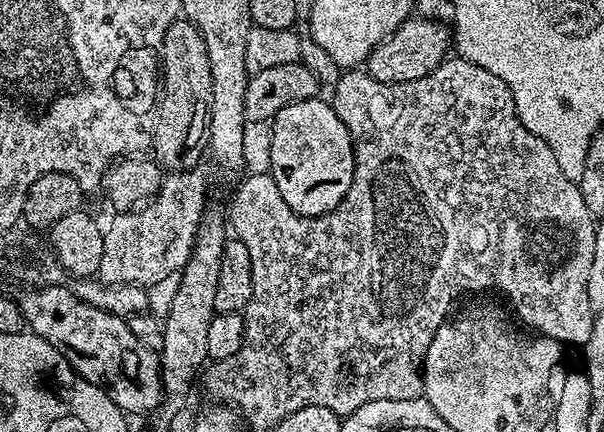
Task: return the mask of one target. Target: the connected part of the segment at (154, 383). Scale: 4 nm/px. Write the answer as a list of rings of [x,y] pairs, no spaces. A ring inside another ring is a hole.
[[[61,284],[21,289],[18,301],[25,327],[42,340],[46,340],[46,344],[54,344],[54,348],[62,352],[62,356],[78,372],[78,376],[106,392],[106,396],[110,396],[110,400],[114,400],[114,404],[118,404],[118,408],[125,414],[148,414],[151,410],[158,409],[160,402],[162,406],[165,396],[164,385],[160,379],[159,353],[146,348],[146,344],[142,344],[142,340],[138,340],[138,336],[130,332],[125,319],[114,316],[107,308],[94,308],[94,304],[86,304],[86,300],[76,295],[75,289],[68,287],[67,290],[66,287],[67,285]]]

